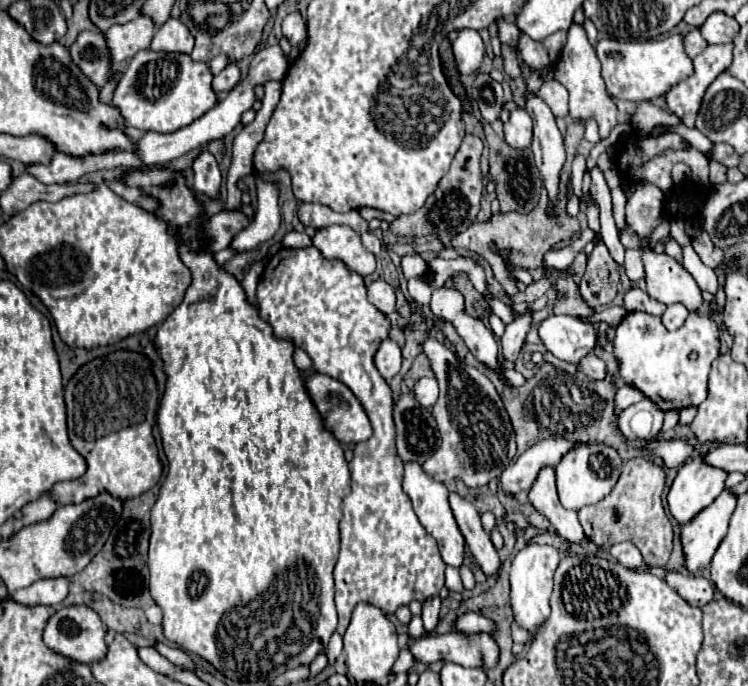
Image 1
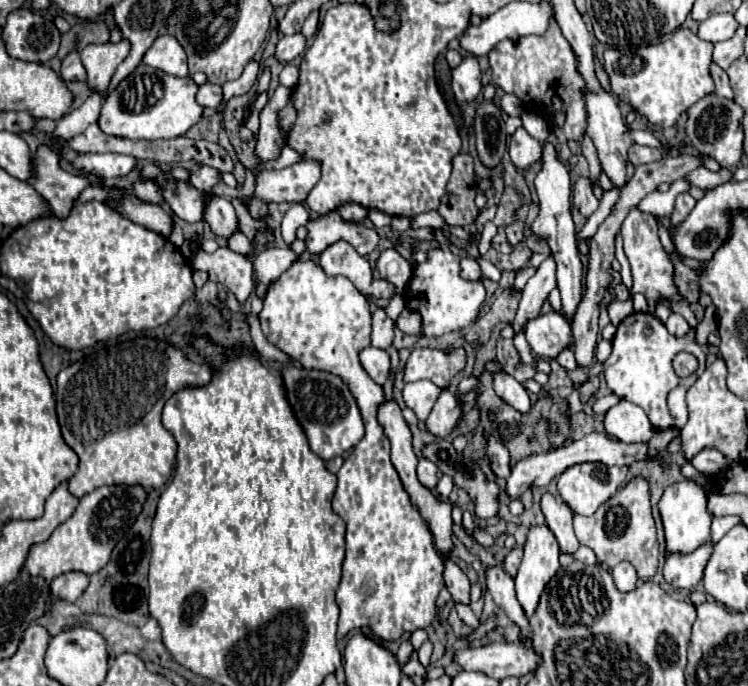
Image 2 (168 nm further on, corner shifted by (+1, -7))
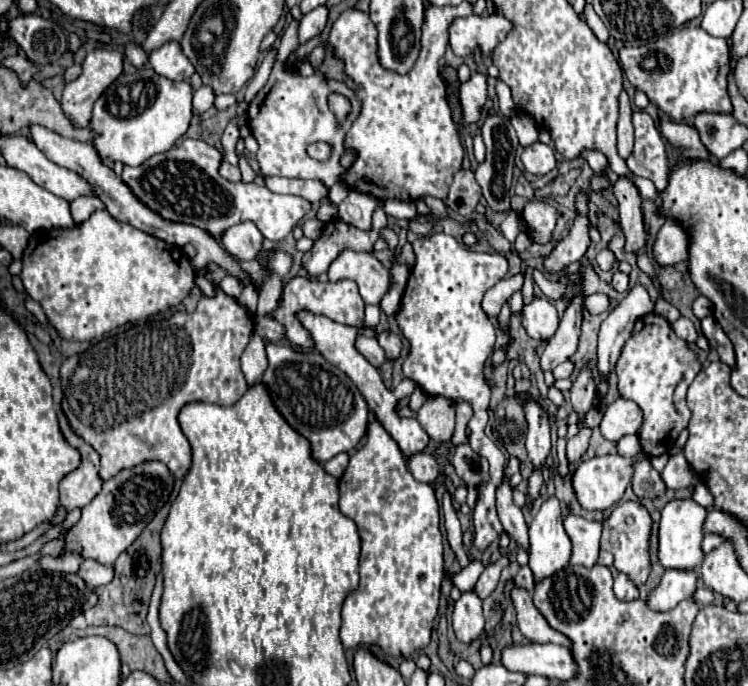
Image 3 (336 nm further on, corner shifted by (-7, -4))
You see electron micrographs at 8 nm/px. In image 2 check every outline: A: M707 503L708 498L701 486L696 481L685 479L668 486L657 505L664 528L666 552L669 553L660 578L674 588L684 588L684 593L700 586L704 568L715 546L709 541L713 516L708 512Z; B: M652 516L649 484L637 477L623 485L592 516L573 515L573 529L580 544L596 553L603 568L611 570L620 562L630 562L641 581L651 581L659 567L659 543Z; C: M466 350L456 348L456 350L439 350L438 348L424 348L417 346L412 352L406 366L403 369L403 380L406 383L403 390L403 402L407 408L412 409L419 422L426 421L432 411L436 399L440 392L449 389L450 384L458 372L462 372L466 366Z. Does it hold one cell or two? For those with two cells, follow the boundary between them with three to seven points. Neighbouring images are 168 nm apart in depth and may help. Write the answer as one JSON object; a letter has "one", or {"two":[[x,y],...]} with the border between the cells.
{"A":{"two":[[708,541],[705,541],[689,553],[669,554]]},"B":"one","C":{"two":[[406,383],[425,378],[431,380],[441,390]]}}

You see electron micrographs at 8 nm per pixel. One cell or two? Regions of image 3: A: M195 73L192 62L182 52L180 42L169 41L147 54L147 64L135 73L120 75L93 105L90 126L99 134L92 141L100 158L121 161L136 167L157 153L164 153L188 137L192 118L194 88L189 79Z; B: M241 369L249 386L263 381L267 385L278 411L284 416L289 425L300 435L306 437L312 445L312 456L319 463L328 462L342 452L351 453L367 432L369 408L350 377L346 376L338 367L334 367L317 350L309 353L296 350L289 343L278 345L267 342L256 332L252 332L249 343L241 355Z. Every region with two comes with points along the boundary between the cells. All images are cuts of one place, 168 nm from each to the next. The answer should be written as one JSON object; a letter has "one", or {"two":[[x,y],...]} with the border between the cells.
{"A":{"two":[[147,64],[156,72],[171,80],[188,80]]},"B":{"two":[[266,341],[264,345],[267,365],[261,374],[261,380]]}}

